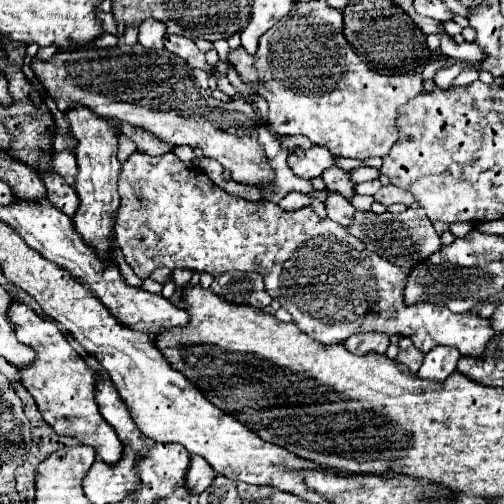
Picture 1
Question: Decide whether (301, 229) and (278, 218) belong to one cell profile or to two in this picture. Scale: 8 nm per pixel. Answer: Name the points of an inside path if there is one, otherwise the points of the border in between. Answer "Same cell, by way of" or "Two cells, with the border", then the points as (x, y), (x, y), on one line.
Same cell, by way of (289, 231)

